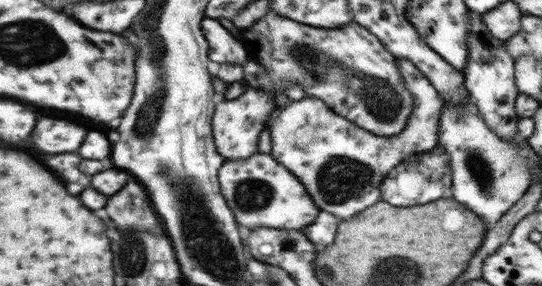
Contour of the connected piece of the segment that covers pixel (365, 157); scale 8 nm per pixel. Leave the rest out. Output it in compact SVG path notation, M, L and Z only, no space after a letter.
M398 58L396 65L408 92L414 98L414 108L412 114L407 118L405 128L399 134L395 134L395 137L375 136L371 132L355 126L350 119L344 119L341 115L335 114L334 111L328 109L325 103L315 97L305 96L297 102L289 101L282 108L275 106L267 116L265 129L271 140L270 154L283 166L287 166L287 170L291 170L291 174L299 174L299 182L303 182L303 186L307 186L307 194L311 194L311 198L315 198L315 206L319 206L319 211L331 212L339 220L345 220L345 218L353 216L355 212L361 212L361 210L373 206L375 202L383 202L379 184L389 169L398 165L403 157L411 155L411 153L431 151L438 145L439 114L442 111L443 98L435 91L430 79L427 79L413 63L405 58Z

